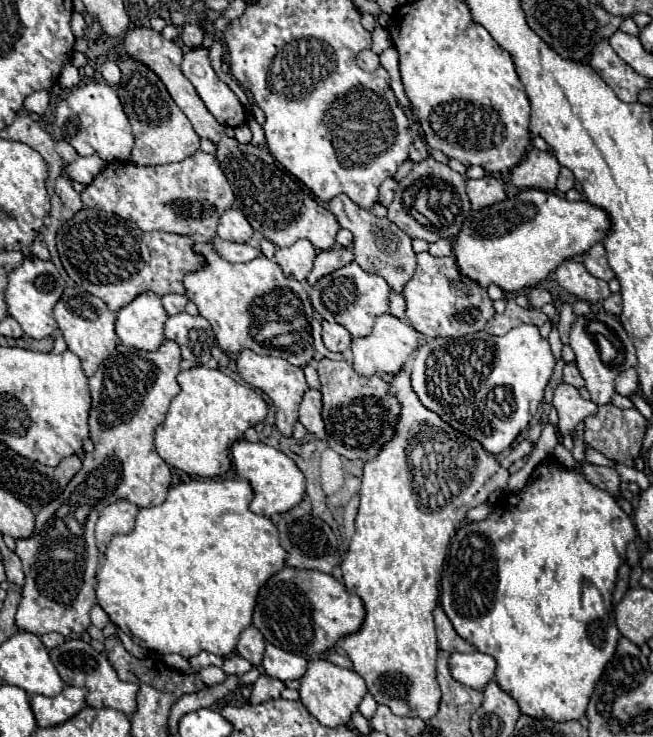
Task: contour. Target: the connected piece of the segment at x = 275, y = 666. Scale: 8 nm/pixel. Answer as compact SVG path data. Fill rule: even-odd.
M267 643L261 667L269 677L275 677L279 681L289 681L289 679L303 677L303 673L307 671L307 661L295 653L287 653Z

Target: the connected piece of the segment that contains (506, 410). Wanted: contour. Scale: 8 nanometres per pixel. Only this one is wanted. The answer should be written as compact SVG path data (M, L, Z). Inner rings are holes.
M523 323L519 327L513 327L509 333L501 337L493 337L485 331L479 331L459 339L447 339L447 337L429 339L423 347L419 347L415 359L409 363L409 379L411 379L411 389L429 411L437 413L447 425L451 425L459 433L479 441L487 453L499 455L505 449L509 449L509 445L515 441L521 429L525 429L531 417L537 413L539 403L543 401L545 395L545 387L553 377L553 367L555 367L555 357L551 353L547 339L541 337L539 327ZM495 387L501 387L509 393L507 399L503 399L501 407L497 409L493 397Z

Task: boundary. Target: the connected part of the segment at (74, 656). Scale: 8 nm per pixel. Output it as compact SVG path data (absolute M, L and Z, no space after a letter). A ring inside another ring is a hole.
M67 639L63 645L51 649L49 655L51 655L55 669L59 671L61 679L67 685L85 687L89 691L87 693L87 705L91 705L91 707L113 707L113 709L125 713L127 717L131 717L135 713L135 709L137 709L135 695L139 691L139 685L137 683L123 683L117 677L111 663L107 661L107 657L103 653L97 653L89 643L85 643L81 639Z

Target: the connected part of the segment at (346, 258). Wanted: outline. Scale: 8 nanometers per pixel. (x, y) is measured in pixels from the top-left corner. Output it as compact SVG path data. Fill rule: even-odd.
M333 247L333 249L327 249L327 251L319 251L315 265L313 265L313 271L307 277L309 285L315 285L321 277L349 265L351 261L353 261L353 253L345 247Z

